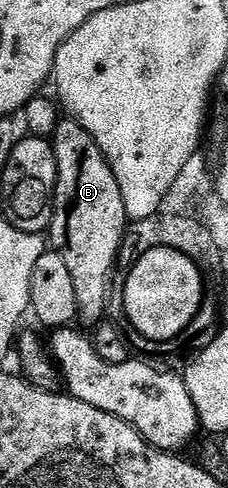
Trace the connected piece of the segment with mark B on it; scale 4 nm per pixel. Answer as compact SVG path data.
M76 123L62 124L55 135L55 148L59 205L60 208L65 208L65 213L58 212L54 216L51 229L52 232L61 233L61 241L65 244L63 252L67 271L71 271L71 279L75 282L80 320L93 325L105 313L105 304L109 301L109 276L117 265L117 256L125 241L125 225L130 224L130 219L124 207L123 191L119 189L119 179L115 179L99 143L87 130Z

